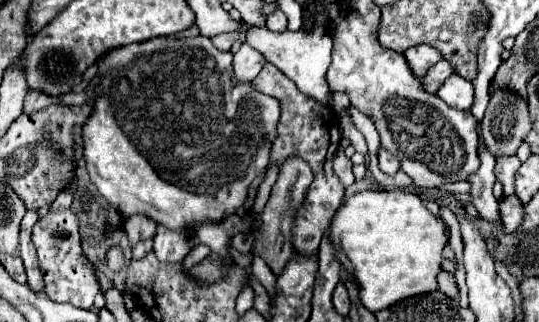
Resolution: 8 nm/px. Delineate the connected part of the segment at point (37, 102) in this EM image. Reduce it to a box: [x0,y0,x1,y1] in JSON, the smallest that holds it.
[23,90,57,115]

